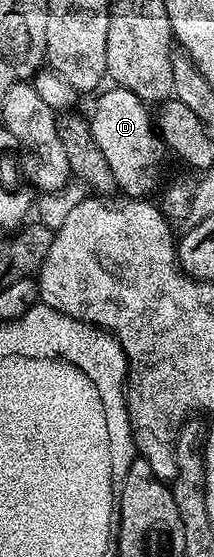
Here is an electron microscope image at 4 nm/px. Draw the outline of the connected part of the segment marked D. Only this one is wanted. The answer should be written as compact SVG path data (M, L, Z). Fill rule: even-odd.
M112 85L110 89L104 89L98 95L100 98L96 100L91 114L89 113L93 140L96 141L97 147L101 148L101 152L105 154L105 160L109 160L109 168L113 168L116 187L128 198L146 199L151 196L155 185L159 182L159 169L163 166L163 154L165 155L163 140L157 133L152 111L147 111L150 110L148 103L133 96L133 92L129 92L129 88Z

